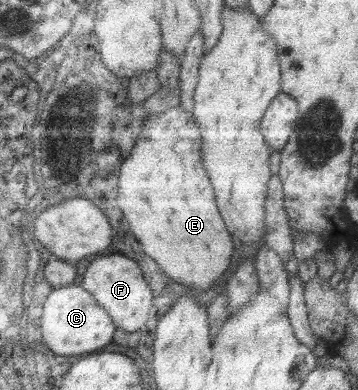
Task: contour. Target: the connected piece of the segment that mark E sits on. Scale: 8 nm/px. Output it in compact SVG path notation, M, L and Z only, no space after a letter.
M179 105L146 117L136 135L133 148L117 172L117 208L127 220L127 228L137 238L141 250L175 282L197 290L209 288L227 268L233 250L229 234L217 214L211 186L201 163L201 138L193 115Z

